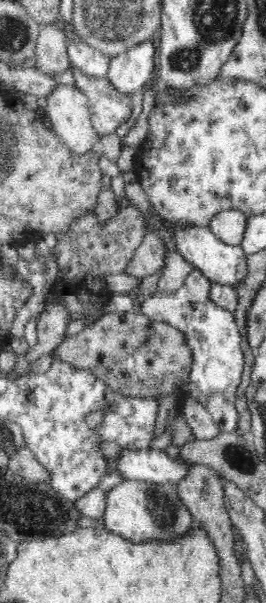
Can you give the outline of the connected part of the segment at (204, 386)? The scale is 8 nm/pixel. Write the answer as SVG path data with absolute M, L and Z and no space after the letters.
M190 267L182 288L161 293L138 305L142 314L154 322L162 322L182 332L186 346L191 350L191 365L187 367L188 396L196 398L208 410L222 432L236 432L236 389L241 382L244 357L241 330L235 315L220 307L210 298L212 281L197 267Z

